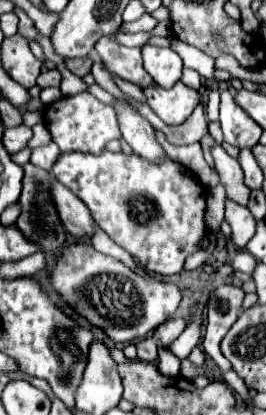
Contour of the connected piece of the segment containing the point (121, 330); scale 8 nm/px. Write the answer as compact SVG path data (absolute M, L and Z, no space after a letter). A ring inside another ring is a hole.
M84 243L70 245L56 255L52 287L92 325L104 329L110 339L124 343L144 339L150 331L166 323L176 313L182 297L174 283L144 279L130 271L124 263L102 255Z

